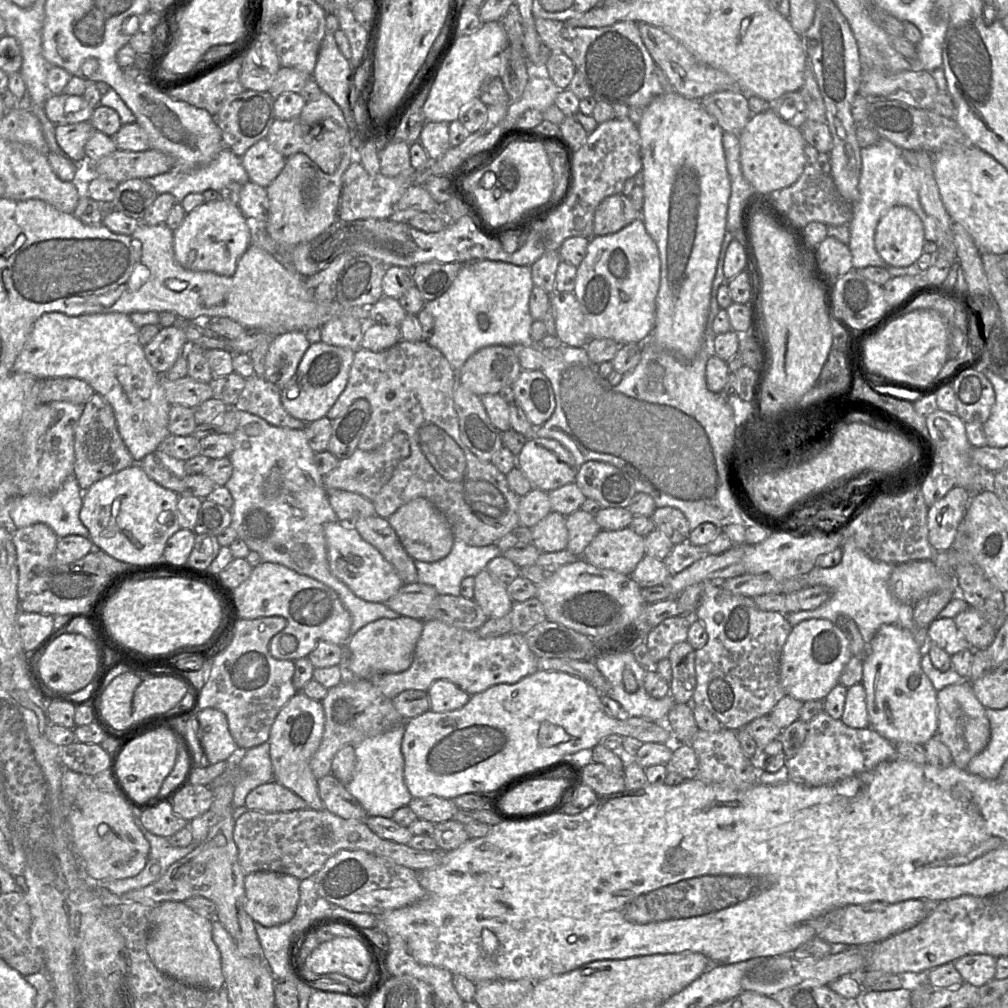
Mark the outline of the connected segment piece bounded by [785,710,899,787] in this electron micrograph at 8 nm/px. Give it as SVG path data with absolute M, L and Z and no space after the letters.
M823 710L808 722L808 731L802 747L793 757L786 759L785 766L789 780L805 786L817 787L834 784L872 770L878 764L898 757L894 744L872 728L850 728L841 719L834 719Z

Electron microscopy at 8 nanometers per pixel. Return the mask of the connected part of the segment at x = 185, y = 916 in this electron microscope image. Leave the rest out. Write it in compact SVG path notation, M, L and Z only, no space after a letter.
M166 901L156 905L150 914L146 946L155 967L189 986L208 990L224 988L221 956L212 939L212 920L196 913L184 902Z

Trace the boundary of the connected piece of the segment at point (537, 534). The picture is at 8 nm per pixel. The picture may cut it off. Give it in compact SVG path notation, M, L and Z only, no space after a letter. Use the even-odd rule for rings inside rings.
M550 512L545 518L530 528L532 544L541 552L564 550L568 544L566 516Z

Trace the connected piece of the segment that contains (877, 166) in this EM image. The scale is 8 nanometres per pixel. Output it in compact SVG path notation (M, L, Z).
M882 137L875 144L867 148L861 148L862 166L858 182L859 198L852 204L853 216L848 223L850 231L848 247L851 252L854 269L861 269L867 266L883 267L888 270L892 277L902 275L921 276L923 274L916 262L906 267L895 267L886 263L875 248L874 235L877 224L883 213L893 206L903 205L911 208L923 223L925 239L937 241L936 223L923 210L919 201L917 171L914 171L906 162L902 151L902 148Z

